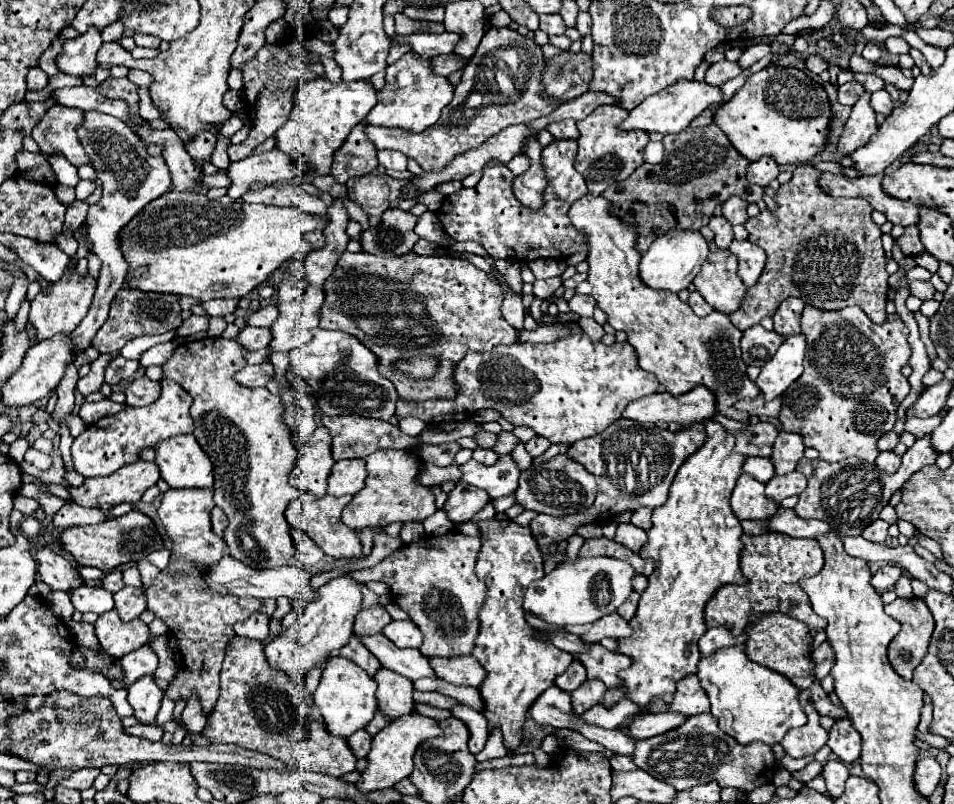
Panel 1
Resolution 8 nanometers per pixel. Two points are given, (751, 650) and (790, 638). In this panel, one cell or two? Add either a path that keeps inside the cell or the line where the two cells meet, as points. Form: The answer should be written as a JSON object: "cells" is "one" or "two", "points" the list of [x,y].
{"cells":"one","points":[[787,649]]}

